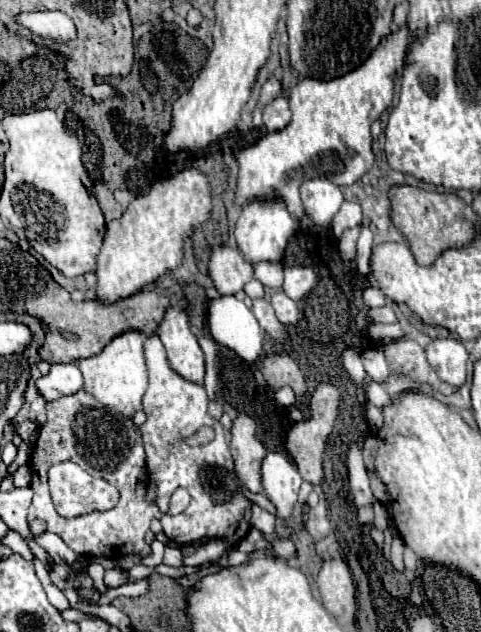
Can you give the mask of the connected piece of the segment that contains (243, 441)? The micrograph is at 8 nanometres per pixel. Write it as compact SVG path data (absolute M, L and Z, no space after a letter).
M239 414L239 418L233 422L229 448L233 454L235 472L237 472L237 478L241 480L241 484L251 494L263 492L261 462L267 456L267 448L257 440L255 422L249 416Z

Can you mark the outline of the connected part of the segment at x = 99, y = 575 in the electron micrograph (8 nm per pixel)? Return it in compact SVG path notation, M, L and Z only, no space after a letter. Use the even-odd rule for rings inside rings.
M93 562L87 567L86 572L95 578L95 588L97 588L101 594L105 594L107 588L103 586L104 568L100 564L97 564L97 562Z

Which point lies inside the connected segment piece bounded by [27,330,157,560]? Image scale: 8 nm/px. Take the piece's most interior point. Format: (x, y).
(105, 441)

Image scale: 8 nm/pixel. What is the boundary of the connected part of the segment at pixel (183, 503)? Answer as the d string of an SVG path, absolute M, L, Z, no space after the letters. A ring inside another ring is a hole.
M177 489L172 495L169 509L167 511L170 515L177 515L186 509L190 504L191 497L185 489Z

